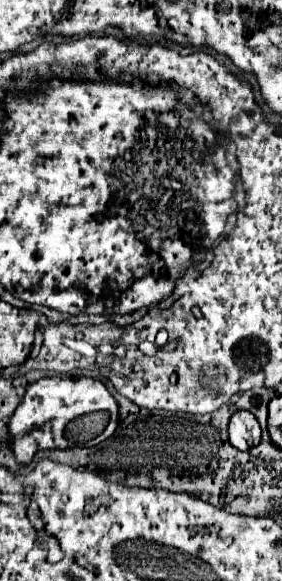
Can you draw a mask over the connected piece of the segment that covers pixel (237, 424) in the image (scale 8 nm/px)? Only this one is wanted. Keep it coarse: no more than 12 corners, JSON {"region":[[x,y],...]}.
{"region":[[239,410],[229,422],[229,442],[251,450],[261,440],[257,418]]}

